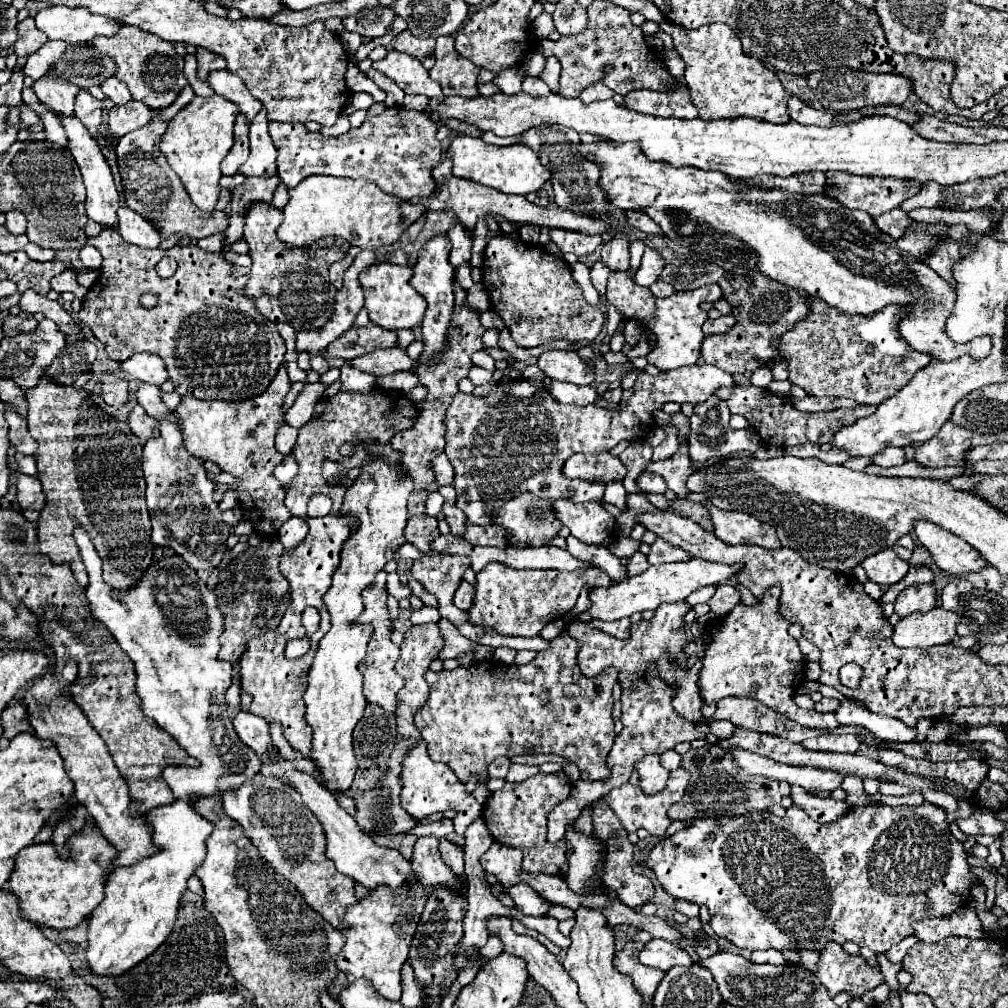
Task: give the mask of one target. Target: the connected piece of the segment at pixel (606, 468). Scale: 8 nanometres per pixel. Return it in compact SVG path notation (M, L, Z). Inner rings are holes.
M572 454L564 468L562 474L566 478L580 478L588 482L612 482L612 480L622 480L626 476L624 464L618 460L618 456L612 454L600 454L600 456L588 456L588 454Z

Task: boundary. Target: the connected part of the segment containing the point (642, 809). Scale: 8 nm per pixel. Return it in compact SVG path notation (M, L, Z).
M678 768L678 770L670 772L668 786L666 786L666 790L662 790L660 794L644 796L642 790L640 790L640 786L624 784L624 786L620 786L620 788L616 788L616 790L610 790L610 794L602 796L600 800L610 806L610 810L618 816L618 820L620 820L620 824L624 826L626 832L636 832L638 828L644 828L644 830L648 830L648 834L664 838L664 836L666 836L666 828L672 824L672 820L668 818L668 808L670 808L674 802L678 802L678 800L684 798L686 788L688 788L688 780L690 780L690 774L688 774L686 770L682 770L682 768Z

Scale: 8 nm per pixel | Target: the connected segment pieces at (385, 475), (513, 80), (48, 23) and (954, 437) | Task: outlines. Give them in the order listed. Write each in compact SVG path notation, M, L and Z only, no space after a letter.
M366 444L368 462L360 466L362 474L348 486L342 516L358 520L356 532L344 542L340 552L340 564L332 576L332 586L324 594L324 604L330 612L332 628L320 640L314 654L308 688L304 694L306 722L314 730L312 760L322 772L322 780L332 792L346 792L356 772L356 756L352 750L352 730L362 718L366 698L362 694L362 674L358 670L360 660L366 656L368 640L372 638L372 626L358 624L358 616L364 612L362 590L372 586L376 574L388 560L396 558L396 546L404 544L404 526L408 520L408 496L414 490L414 480L406 470L402 456L388 444Z
M504 70L494 78L494 84L504 94L518 94L518 88L522 84L524 72L522 70Z
M64 6L44 8L34 16L34 20L36 28L42 30L48 40L64 40L72 44L90 42L94 36L112 36L122 26L122 22L112 22L88 10Z
M950 420L940 428L936 438L920 444L916 448L914 460L922 466L936 468L936 466L958 466L962 464L962 456L968 448L980 444L994 444L994 434L980 434L970 432L962 426L952 424Z

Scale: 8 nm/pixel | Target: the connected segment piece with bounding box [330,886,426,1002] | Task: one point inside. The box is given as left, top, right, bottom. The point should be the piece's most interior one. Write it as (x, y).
(378, 930)

